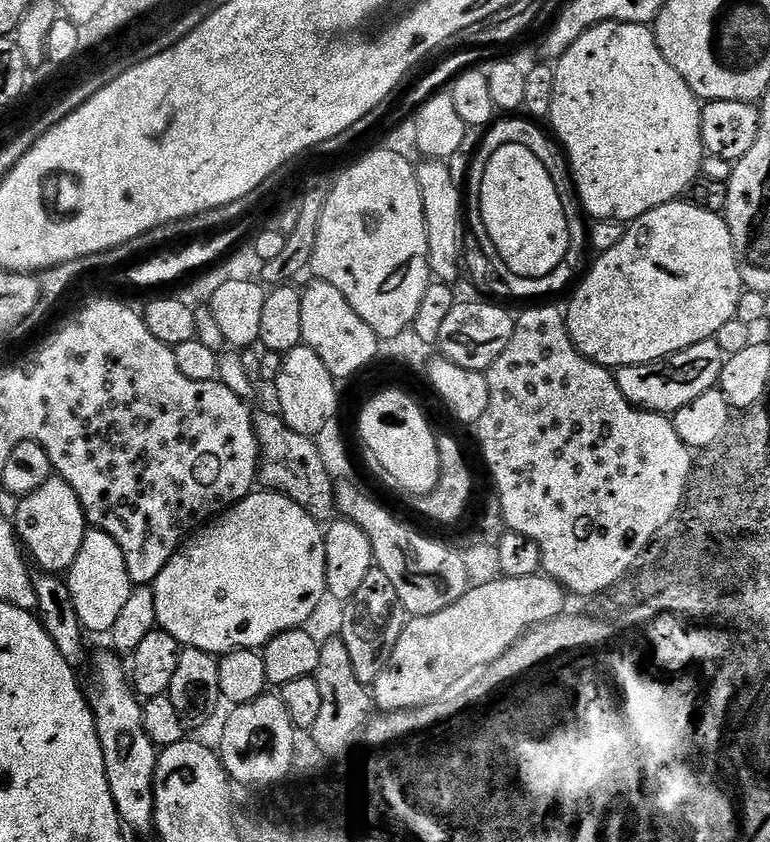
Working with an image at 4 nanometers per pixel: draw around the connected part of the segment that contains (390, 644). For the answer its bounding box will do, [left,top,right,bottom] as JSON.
[338,566,406,686]

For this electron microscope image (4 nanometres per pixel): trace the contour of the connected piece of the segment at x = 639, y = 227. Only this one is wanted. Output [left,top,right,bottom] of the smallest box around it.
[566,198,746,370]

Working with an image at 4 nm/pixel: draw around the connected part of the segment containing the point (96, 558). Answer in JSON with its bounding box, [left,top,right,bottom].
[66,531,134,633]

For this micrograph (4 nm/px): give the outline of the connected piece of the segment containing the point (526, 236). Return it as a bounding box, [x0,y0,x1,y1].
[480,144,574,278]

